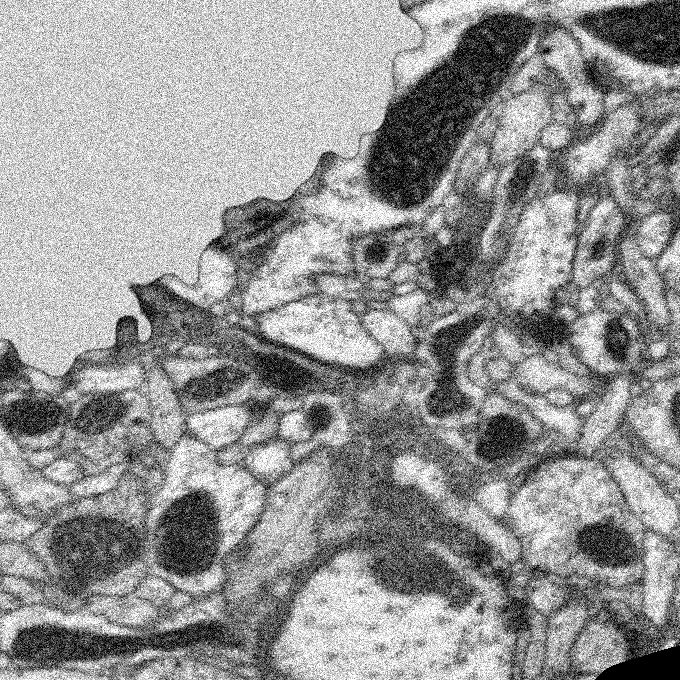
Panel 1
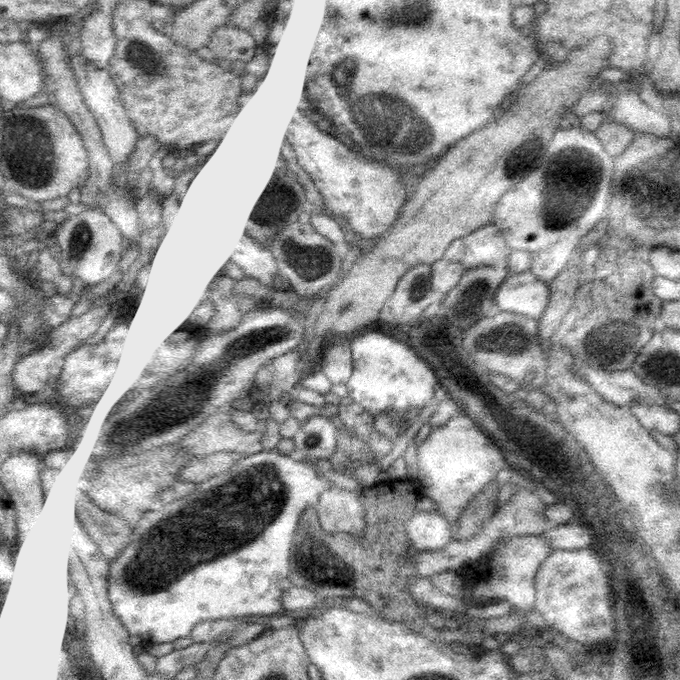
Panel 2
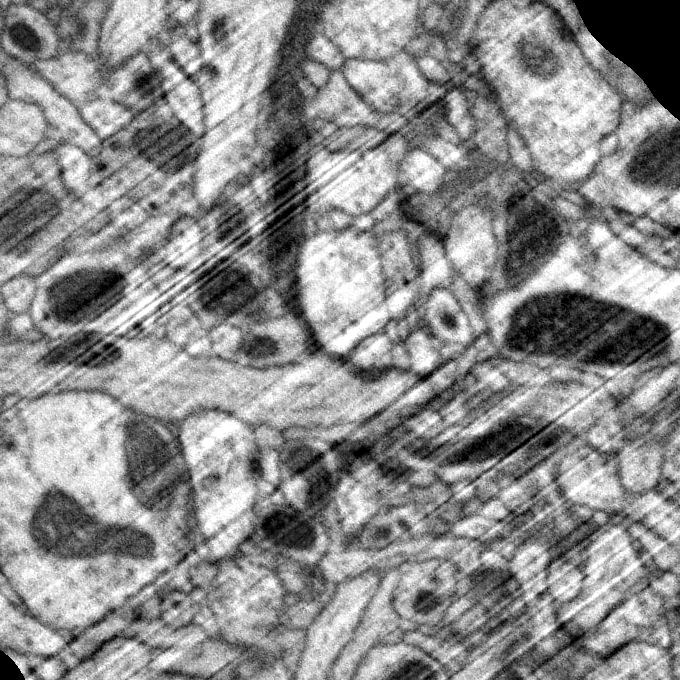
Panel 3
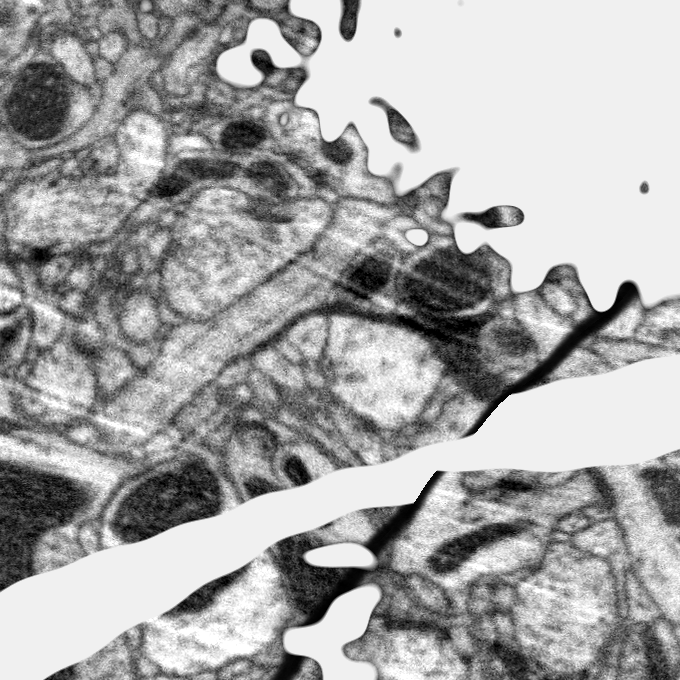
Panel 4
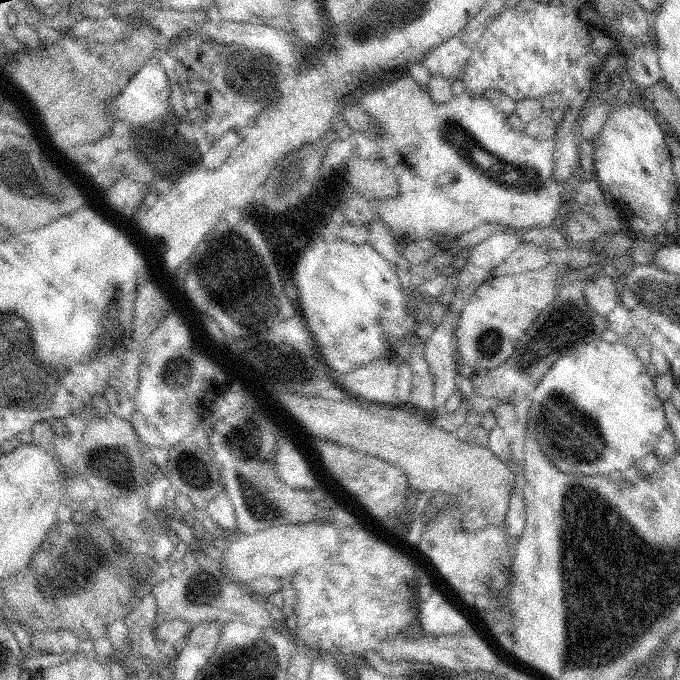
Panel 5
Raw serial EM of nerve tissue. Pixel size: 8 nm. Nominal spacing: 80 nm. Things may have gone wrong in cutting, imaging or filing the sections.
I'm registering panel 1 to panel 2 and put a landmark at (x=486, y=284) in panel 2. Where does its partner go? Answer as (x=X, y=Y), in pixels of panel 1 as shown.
(x=252, y=427)

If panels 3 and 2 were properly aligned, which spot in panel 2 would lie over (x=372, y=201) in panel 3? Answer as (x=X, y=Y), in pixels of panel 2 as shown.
(x=426, y=463)

